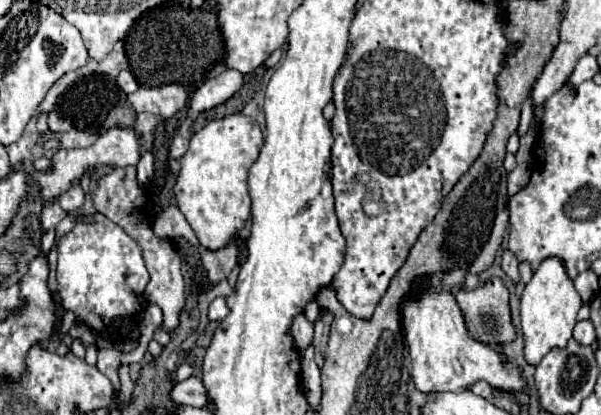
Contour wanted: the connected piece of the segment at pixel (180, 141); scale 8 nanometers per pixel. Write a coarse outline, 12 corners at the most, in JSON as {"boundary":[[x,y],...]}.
{"boundary":[[175,137],[171,157],[181,159],[189,145],[187,139]]}

